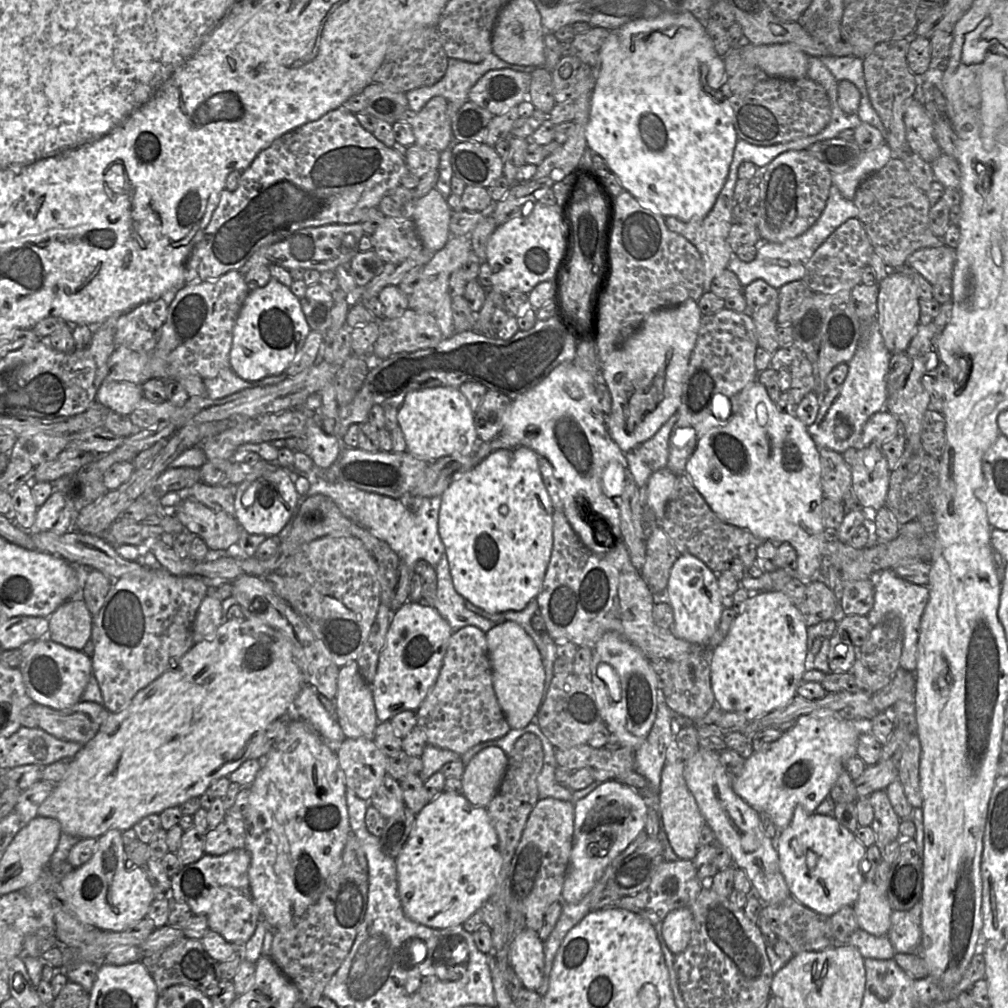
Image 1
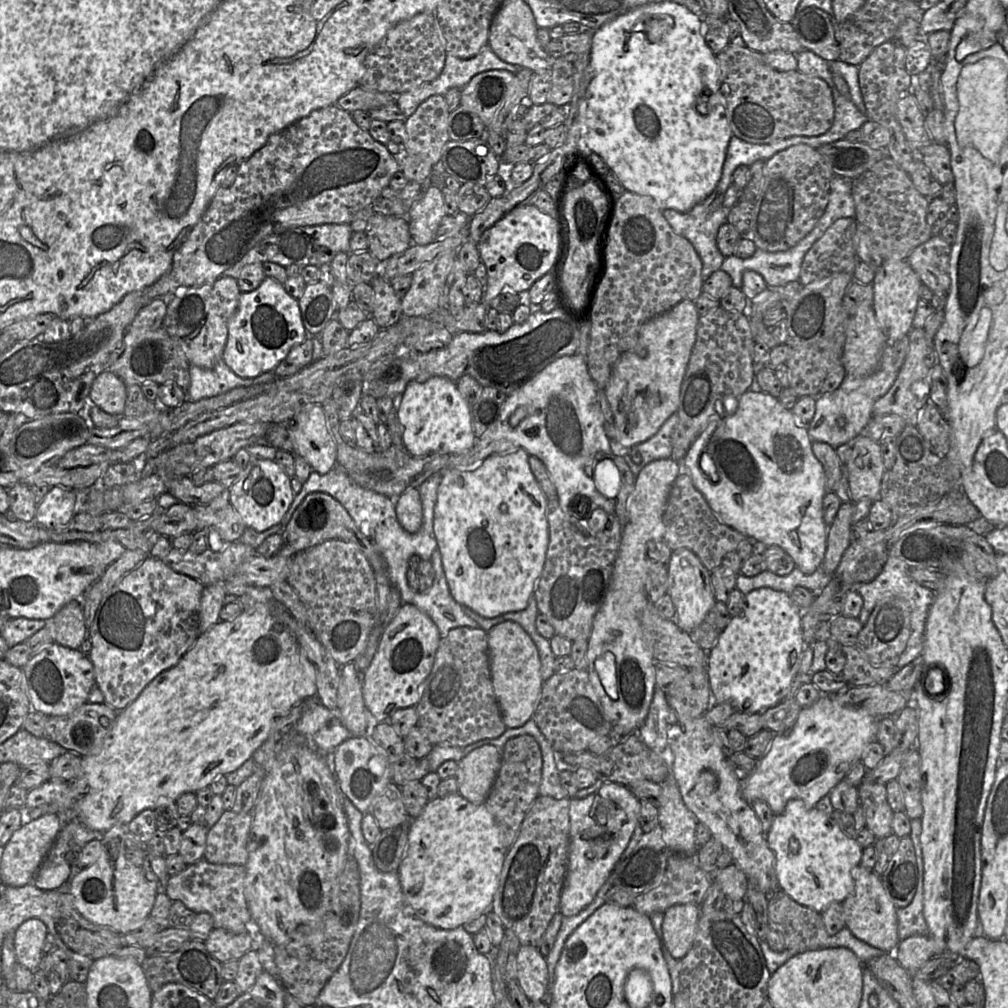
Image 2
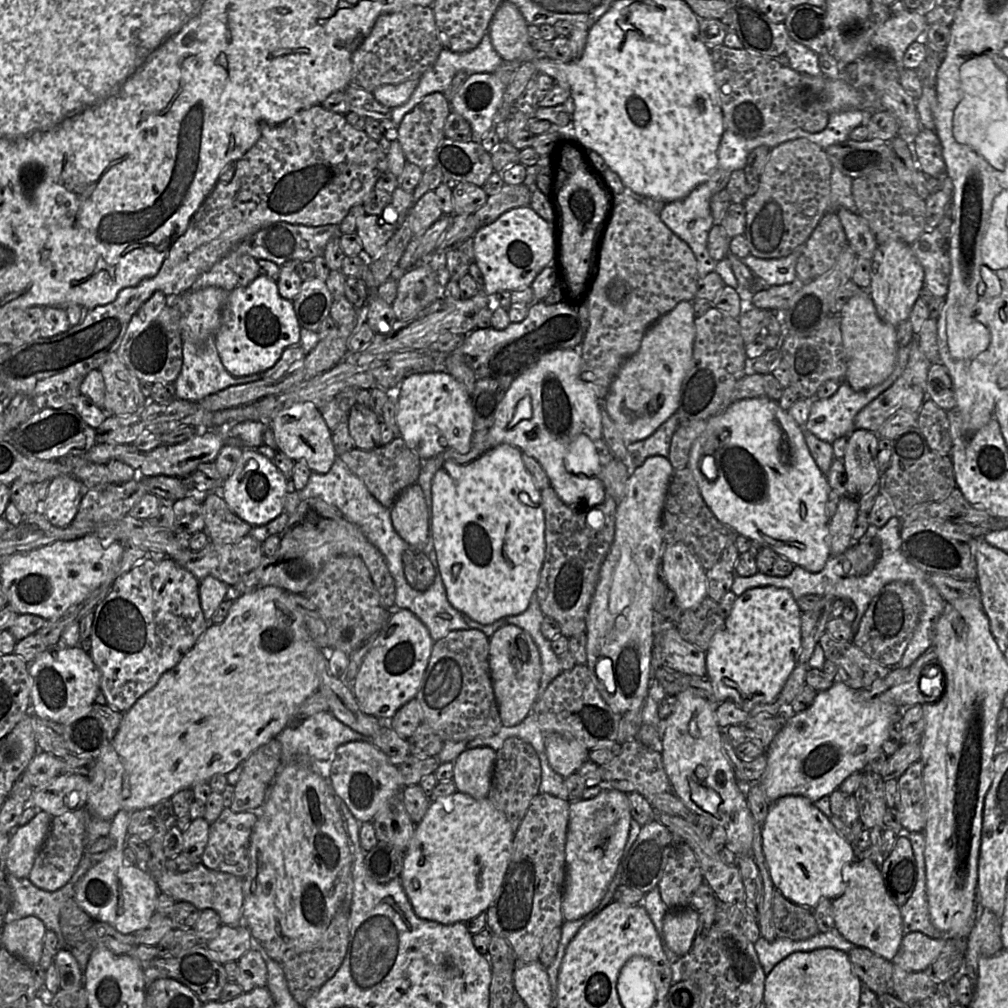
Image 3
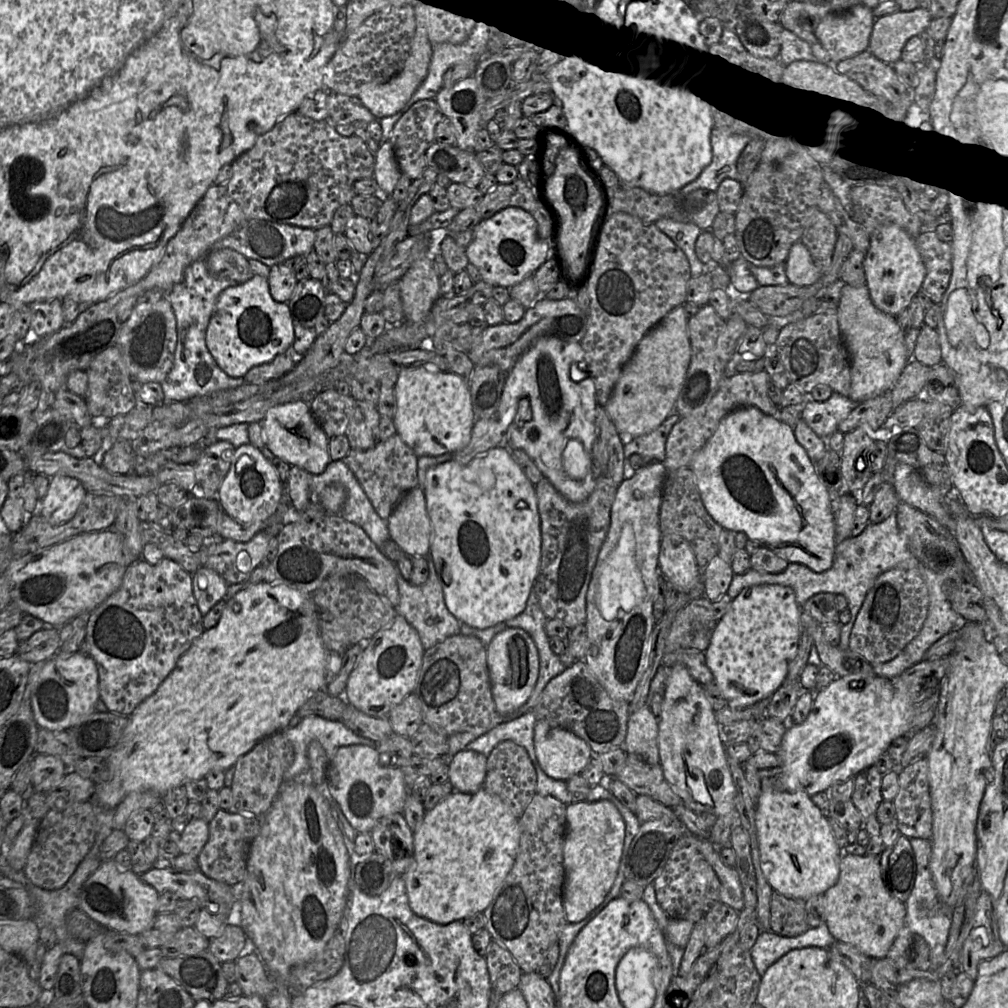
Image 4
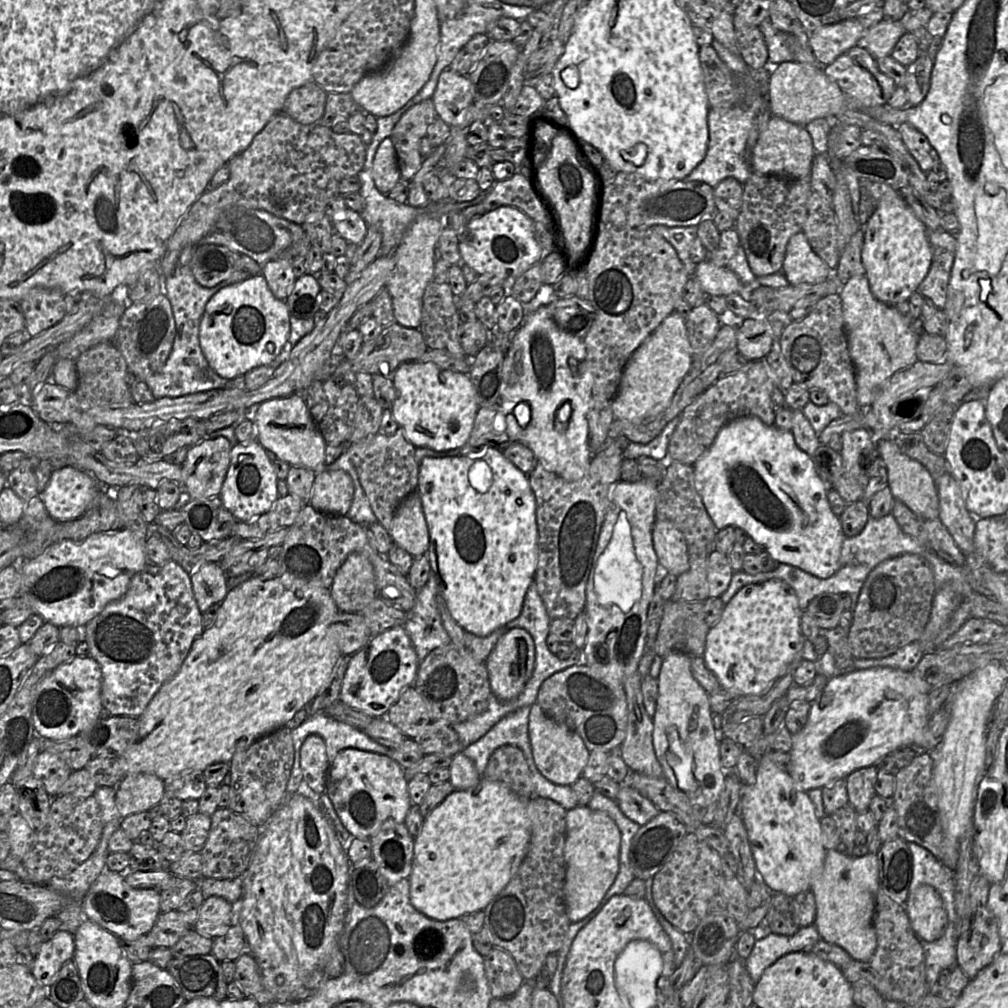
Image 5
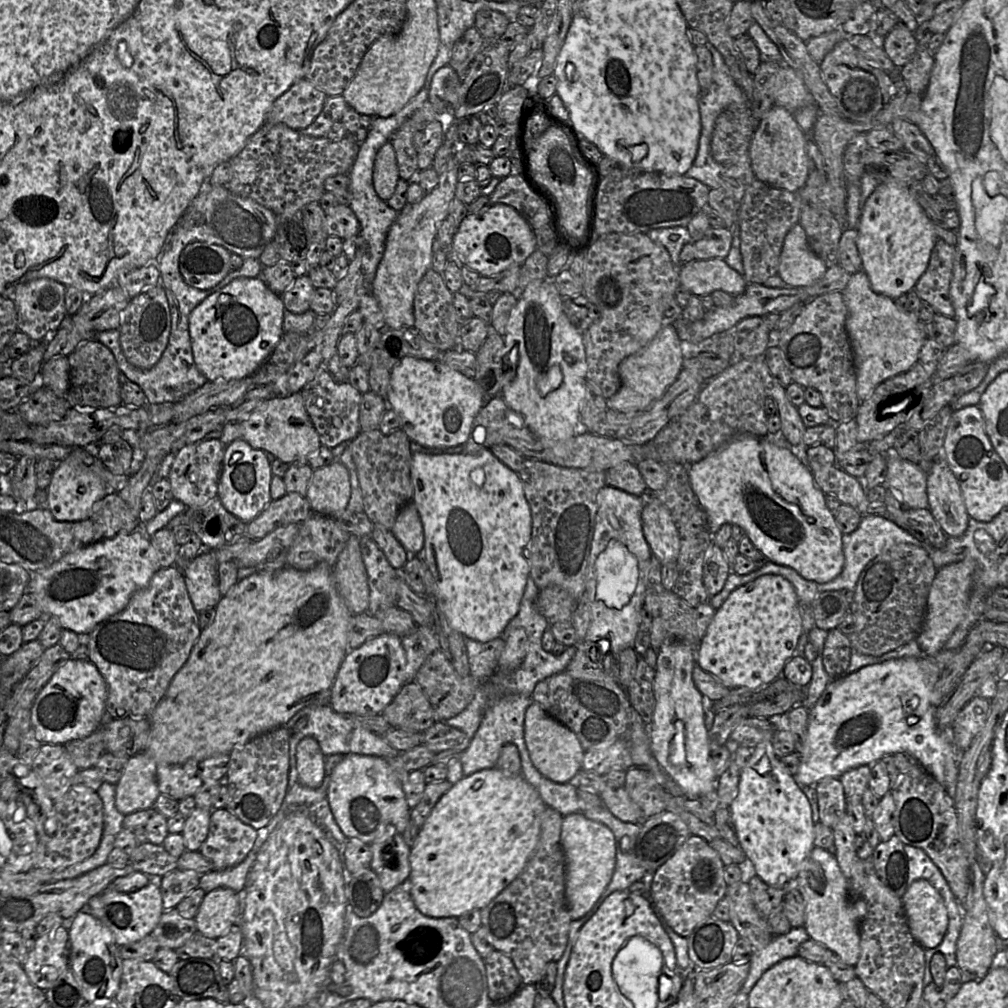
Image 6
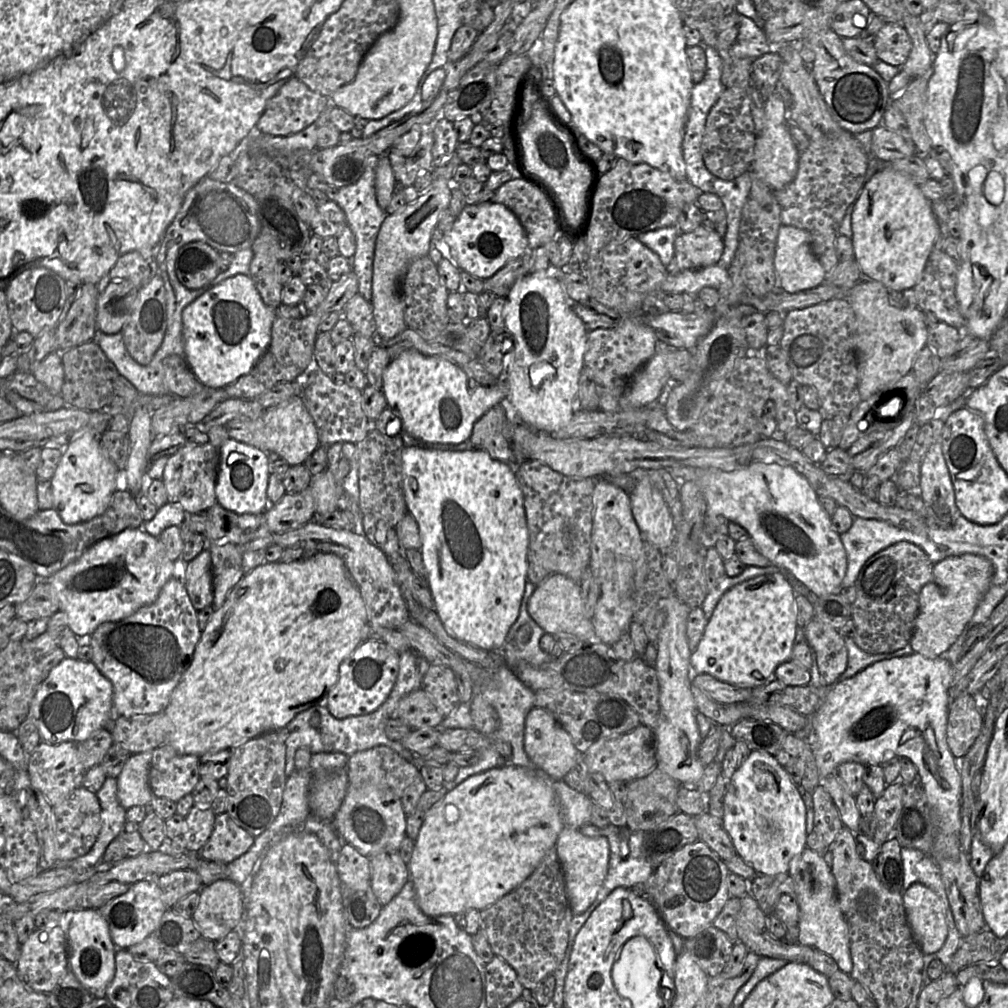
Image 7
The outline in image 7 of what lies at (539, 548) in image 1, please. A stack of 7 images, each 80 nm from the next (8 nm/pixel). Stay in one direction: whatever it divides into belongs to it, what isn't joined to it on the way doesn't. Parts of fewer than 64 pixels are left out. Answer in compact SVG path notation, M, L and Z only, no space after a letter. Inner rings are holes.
M405 446L402 473L407 511L419 526L420 552L434 610L453 638L488 652L501 651L507 633L519 615L528 570L528 531L515 465L493 459L483 449L450 451Z

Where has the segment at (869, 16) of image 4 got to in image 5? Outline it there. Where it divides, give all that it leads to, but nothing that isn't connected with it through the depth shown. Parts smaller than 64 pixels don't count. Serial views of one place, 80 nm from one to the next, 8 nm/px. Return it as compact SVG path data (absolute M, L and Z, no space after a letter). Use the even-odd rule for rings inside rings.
M857 18L817 28L810 34L808 44L823 66L829 65L854 46L861 45L867 30Z

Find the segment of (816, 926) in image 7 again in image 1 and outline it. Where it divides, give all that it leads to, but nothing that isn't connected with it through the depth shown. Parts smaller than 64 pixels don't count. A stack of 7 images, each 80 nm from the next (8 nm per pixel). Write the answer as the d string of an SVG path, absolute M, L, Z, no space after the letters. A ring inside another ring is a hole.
M865 880L853 904L859 929L874 936L887 936L893 909L886 893L881 892L872 880Z

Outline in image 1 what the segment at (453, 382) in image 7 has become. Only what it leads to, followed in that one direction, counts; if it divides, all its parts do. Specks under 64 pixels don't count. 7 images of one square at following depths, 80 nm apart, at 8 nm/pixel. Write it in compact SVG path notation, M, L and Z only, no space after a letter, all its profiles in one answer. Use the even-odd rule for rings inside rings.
M438 386L409 392L397 417L407 452L428 463L451 455L470 455L479 441L474 412L456 387Z

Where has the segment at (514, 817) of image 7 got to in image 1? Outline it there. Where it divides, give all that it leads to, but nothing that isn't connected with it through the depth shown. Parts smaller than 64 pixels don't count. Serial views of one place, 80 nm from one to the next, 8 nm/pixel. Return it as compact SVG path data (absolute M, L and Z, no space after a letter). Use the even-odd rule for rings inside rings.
M443 791L415 815L411 832L395 862L398 895L405 915L419 924L445 929L462 925L491 897L502 857L487 808L474 806L463 795Z

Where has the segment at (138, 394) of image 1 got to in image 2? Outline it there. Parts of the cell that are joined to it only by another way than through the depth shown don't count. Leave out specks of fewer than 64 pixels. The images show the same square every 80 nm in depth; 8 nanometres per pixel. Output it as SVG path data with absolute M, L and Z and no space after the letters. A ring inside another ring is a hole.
M106 370L94 380L89 394L89 403L109 414L122 417L126 398L125 383L114 373Z

